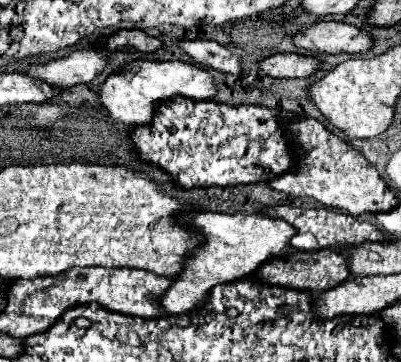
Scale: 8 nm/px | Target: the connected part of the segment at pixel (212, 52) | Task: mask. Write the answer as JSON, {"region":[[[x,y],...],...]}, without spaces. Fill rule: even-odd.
{"region":[[[179,39],[177,47],[181,51],[185,51],[199,65],[207,65],[207,67],[223,71],[223,73],[239,73],[239,69],[241,69],[239,59],[231,51],[221,47],[217,41]]]}

